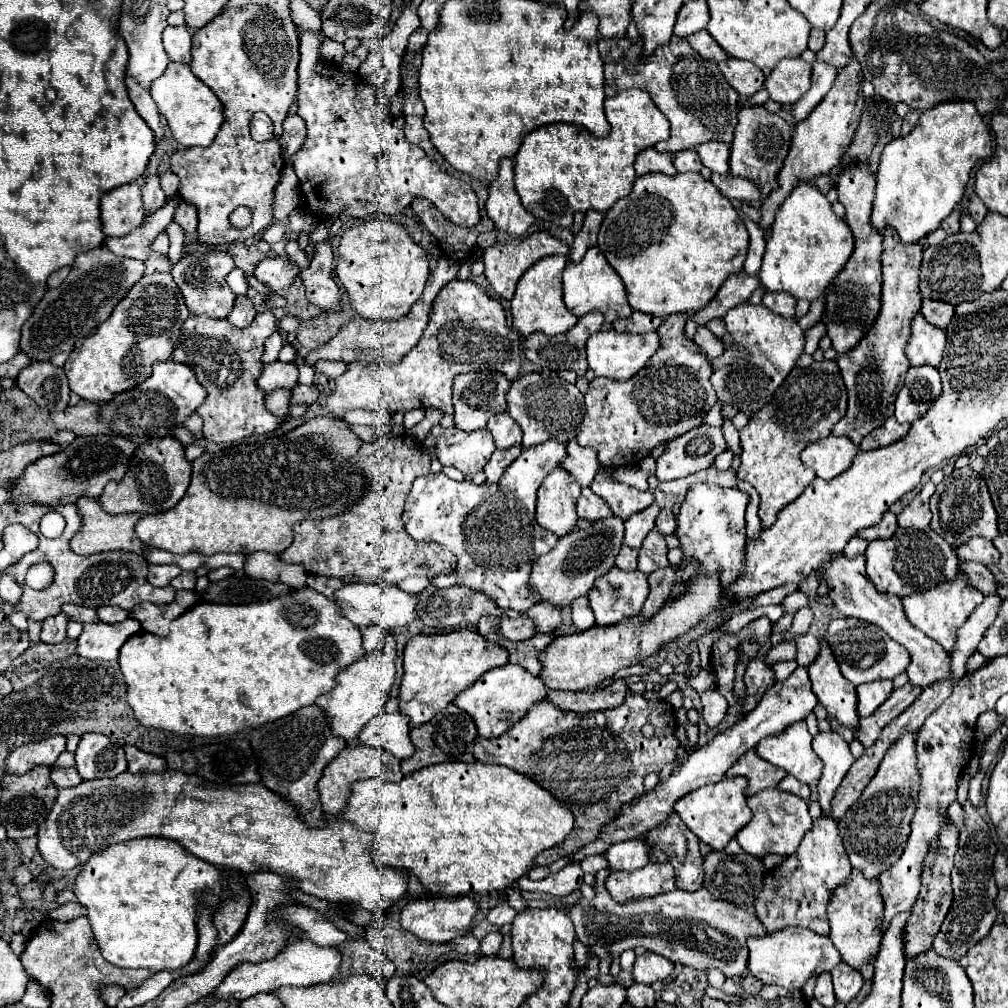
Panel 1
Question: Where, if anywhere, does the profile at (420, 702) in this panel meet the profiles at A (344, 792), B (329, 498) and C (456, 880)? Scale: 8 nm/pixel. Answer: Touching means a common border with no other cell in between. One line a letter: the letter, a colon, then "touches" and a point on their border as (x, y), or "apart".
A: apart
B: apart
C: apart

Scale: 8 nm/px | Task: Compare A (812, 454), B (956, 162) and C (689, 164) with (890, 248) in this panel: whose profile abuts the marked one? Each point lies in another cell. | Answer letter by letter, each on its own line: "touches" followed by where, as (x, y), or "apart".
A: touches (846, 438)
B: touches (898, 235)
C: apart

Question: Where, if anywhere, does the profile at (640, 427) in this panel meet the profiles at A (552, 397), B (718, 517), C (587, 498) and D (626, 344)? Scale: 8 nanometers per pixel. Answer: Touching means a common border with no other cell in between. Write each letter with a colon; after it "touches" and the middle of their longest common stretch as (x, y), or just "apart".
A: touches (582, 417)
B: apart
C: apart
D: touches (640, 369)

